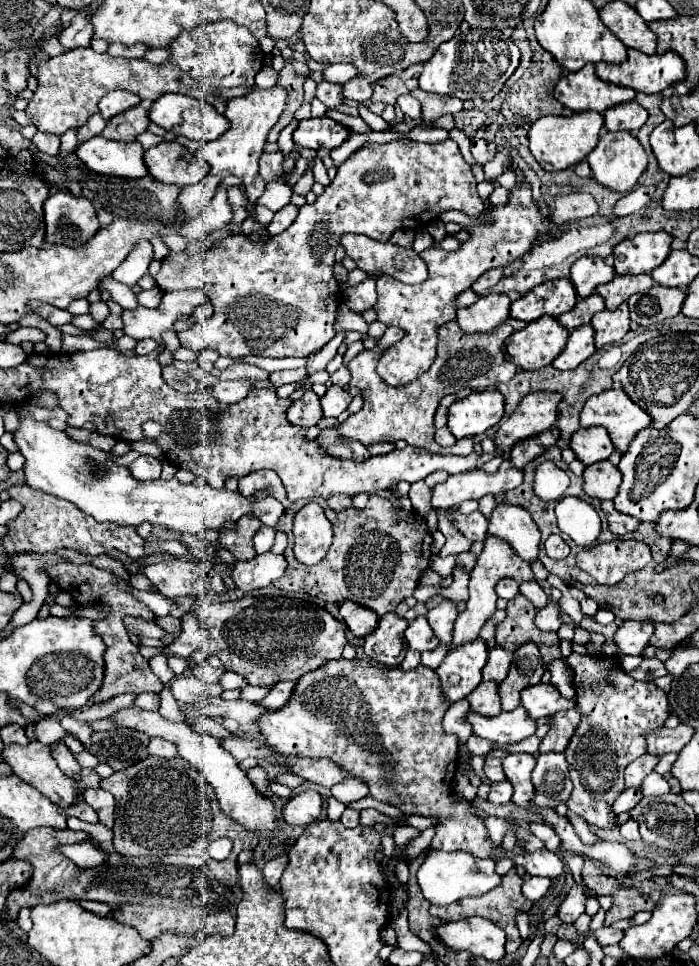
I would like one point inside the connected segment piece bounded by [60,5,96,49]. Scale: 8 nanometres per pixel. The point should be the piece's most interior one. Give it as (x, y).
(79, 33)

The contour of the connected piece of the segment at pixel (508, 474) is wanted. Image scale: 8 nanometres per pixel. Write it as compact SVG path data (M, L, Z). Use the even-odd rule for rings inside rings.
M508 459L502 461L496 473L482 469L450 475L446 483L432 489L432 507L448 509L468 499L482 499L484 495L500 497L522 483L522 469L516 469Z

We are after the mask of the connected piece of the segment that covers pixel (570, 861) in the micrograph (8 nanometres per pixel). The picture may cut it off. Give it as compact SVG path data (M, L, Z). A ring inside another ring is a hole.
M570 855L570 857L562 857L564 859L564 863L572 869L572 873L574 873L574 879L576 879L576 883L580 883L580 887L583 889L586 888L584 881L582 881L582 875L580 875L580 871L582 871L582 863L584 863L584 859L582 857L578 857L578 855Z

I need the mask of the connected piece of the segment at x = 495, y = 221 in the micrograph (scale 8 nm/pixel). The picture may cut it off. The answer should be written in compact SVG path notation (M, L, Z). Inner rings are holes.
M514 169L514 173L518 177L518 187L512 189L508 205L504 207L492 205L490 225L484 225L484 227L474 225L468 231L470 239L462 243L462 247L454 253L448 253L436 247L420 253L420 257L428 265L428 279L424 283L406 285L406 283L400 283L398 279L392 279L390 275L382 275L376 281L378 299L376 299L374 311L378 315L378 321L382 321L388 327L394 325L406 331L402 341L386 349L386 353L382 355L376 367L376 373L382 377L384 383L394 385L394 387L406 385L414 381L416 377L420 377L424 371L428 371L428 367L436 359L438 327L456 317L456 305L454 305L456 295L468 289L488 269L506 267L532 249L538 237L538 229L540 229L538 205L532 201L532 193L530 193L530 187L526 185L524 175L518 169Z

